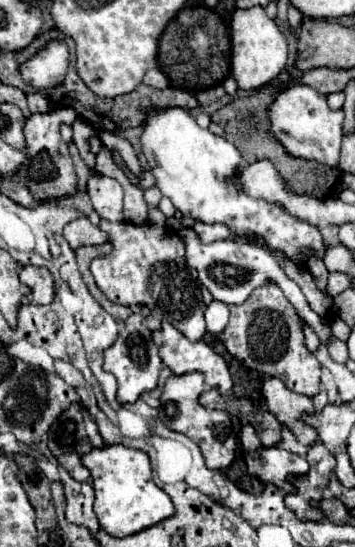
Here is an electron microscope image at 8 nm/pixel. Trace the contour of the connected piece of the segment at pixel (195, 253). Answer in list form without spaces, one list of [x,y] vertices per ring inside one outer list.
[[[182,228],[178,230],[178,236],[182,238],[184,246],[186,246],[186,258],[188,258],[188,264],[194,266],[198,270],[198,276],[200,276],[200,282],[212,292],[214,300],[220,300],[224,304],[242,304],[250,292],[258,286],[262,286],[264,282],[274,282],[278,284],[286,298],[292,302],[292,306],[298,310],[298,314],[302,316],[302,320],[316,332],[316,336],[320,338],[320,344],[328,346],[328,340],[332,338],[332,330],[330,330],[330,324],[318,316],[306,302],[300,286],[296,282],[292,282],[284,272],[282,268],[278,266],[278,262],[262,248],[258,246],[252,246],[252,244],[238,244],[234,240],[220,240],[220,242],[212,242],[212,244],[204,244],[200,240],[200,236],[192,230],[192,228]]]

